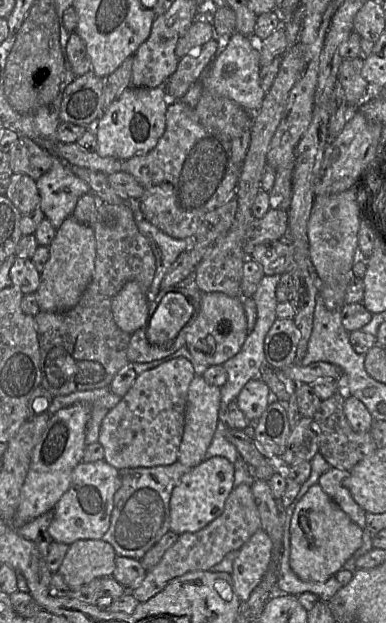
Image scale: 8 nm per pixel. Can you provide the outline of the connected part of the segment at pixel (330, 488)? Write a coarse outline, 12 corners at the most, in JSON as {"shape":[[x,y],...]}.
{"shape":[[331,467],[317,484],[364,529],[366,512],[343,481],[350,471]]}

